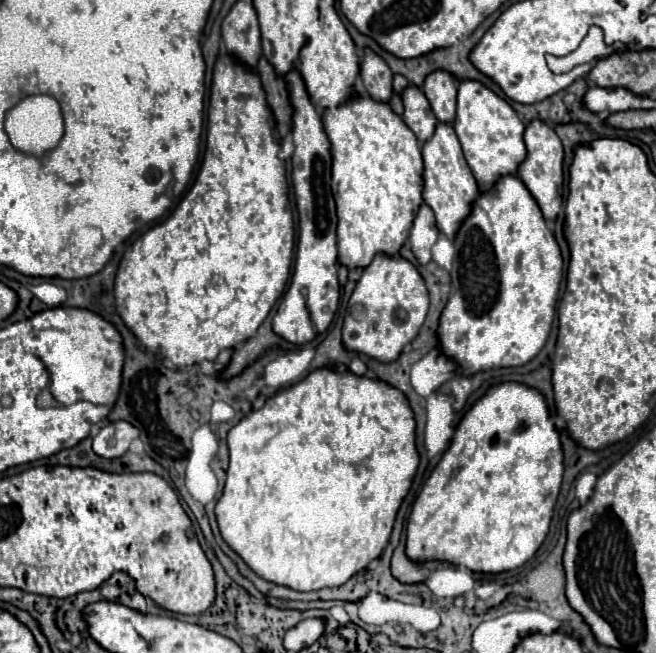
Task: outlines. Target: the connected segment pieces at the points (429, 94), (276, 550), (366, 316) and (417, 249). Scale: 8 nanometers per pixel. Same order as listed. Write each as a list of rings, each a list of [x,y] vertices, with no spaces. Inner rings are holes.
[[[434,70],[428,74],[422,86],[430,106],[440,122],[452,122],[456,116],[456,80],[446,70]]]
[[[318,368],[310,372],[306,378],[296,382],[294,386],[276,392],[266,400],[266,404],[260,410],[252,410],[240,422],[230,428],[228,432],[228,450],[230,450],[230,466],[226,476],[226,486],[216,502],[216,518],[222,532],[222,538],[228,542],[228,546],[238,552],[244,562],[262,578],[268,578],[270,582],[294,588],[294,590],[320,590],[326,586],[342,586],[346,580],[350,580],[354,574],[364,570],[374,558],[382,554],[386,548],[392,526],[396,520],[396,512],[406,498],[412,478],[420,464],[420,454],[416,450],[416,420],[414,412],[410,408],[408,398],[394,388],[392,384],[368,376],[356,376],[352,372],[334,372],[330,368]]]
[[[376,254],[358,280],[344,316],[342,342],[352,352],[364,352],[380,362],[392,362],[418,334],[428,313],[428,290],[418,270],[402,256]]]
[[[422,204],[414,218],[414,224],[410,228],[410,246],[420,264],[430,262],[432,246],[434,246],[436,238],[438,238],[438,228],[436,228],[434,214],[428,204]]]

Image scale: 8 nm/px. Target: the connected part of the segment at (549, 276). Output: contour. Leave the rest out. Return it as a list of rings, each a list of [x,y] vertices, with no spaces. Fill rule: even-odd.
[[[502,176],[492,188],[478,194],[478,198],[472,202],[470,214],[456,232],[454,248],[456,256],[450,270],[452,294],[444,314],[440,316],[438,330],[438,340],[440,346],[444,346],[444,354],[452,354],[464,374],[526,364],[540,352],[550,334],[562,280],[562,256],[554,234],[546,228],[536,200],[518,176]]]

